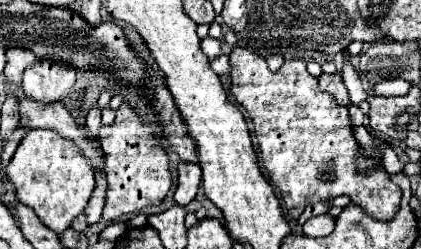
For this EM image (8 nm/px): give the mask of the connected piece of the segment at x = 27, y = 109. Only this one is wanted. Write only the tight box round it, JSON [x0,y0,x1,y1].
[20,98,102,166]

